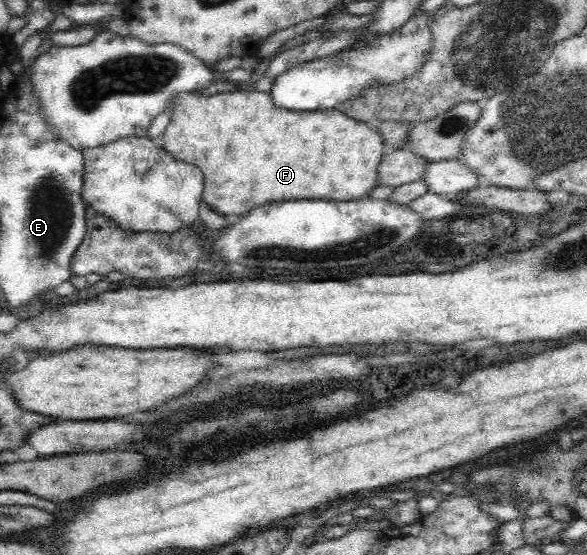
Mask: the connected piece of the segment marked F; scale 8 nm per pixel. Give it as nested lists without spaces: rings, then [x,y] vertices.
[[[230,91],[230,94],[216,94],[216,96],[196,96],[186,94],[186,98],[174,98],[172,104],[176,104],[170,126],[164,134],[164,149],[176,159],[184,161],[185,164],[196,166],[204,174],[204,186],[201,198],[221,215],[234,215],[236,212],[248,212],[252,204],[270,204],[280,200],[336,200],[338,202],[351,201],[367,197],[379,184],[378,165],[381,163],[384,153],[384,140],[376,125],[362,123],[340,112],[339,108],[328,111],[292,111],[284,108],[275,108],[270,98],[270,93]]]

